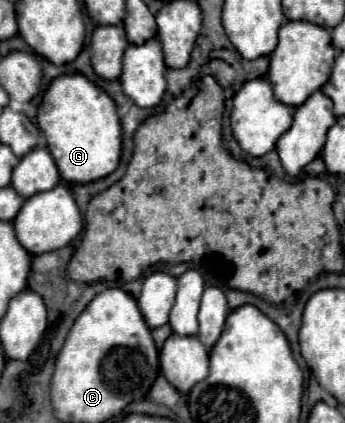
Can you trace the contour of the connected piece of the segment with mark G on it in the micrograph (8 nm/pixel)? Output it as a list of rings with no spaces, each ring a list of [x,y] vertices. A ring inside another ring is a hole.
[[[62,74],[52,80],[38,108],[38,128],[46,136],[62,180],[88,184],[112,174],[122,156],[122,128],[114,100],[84,74]]]

